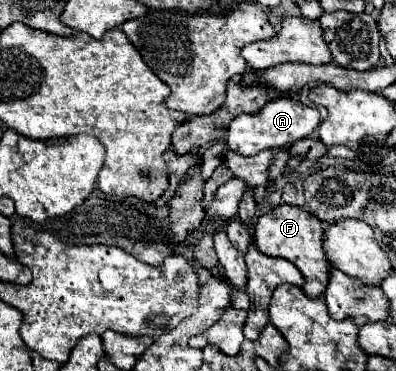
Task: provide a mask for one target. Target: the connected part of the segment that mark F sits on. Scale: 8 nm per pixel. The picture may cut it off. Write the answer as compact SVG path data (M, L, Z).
M282 204L258 218L258 224L254 228L254 244L266 256L278 256L290 260L304 274L306 296L318 298L326 290L328 272L330 272L330 262L326 260L322 250L322 234L324 234L322 222L316 216L310 216L310 212L298 206Z

